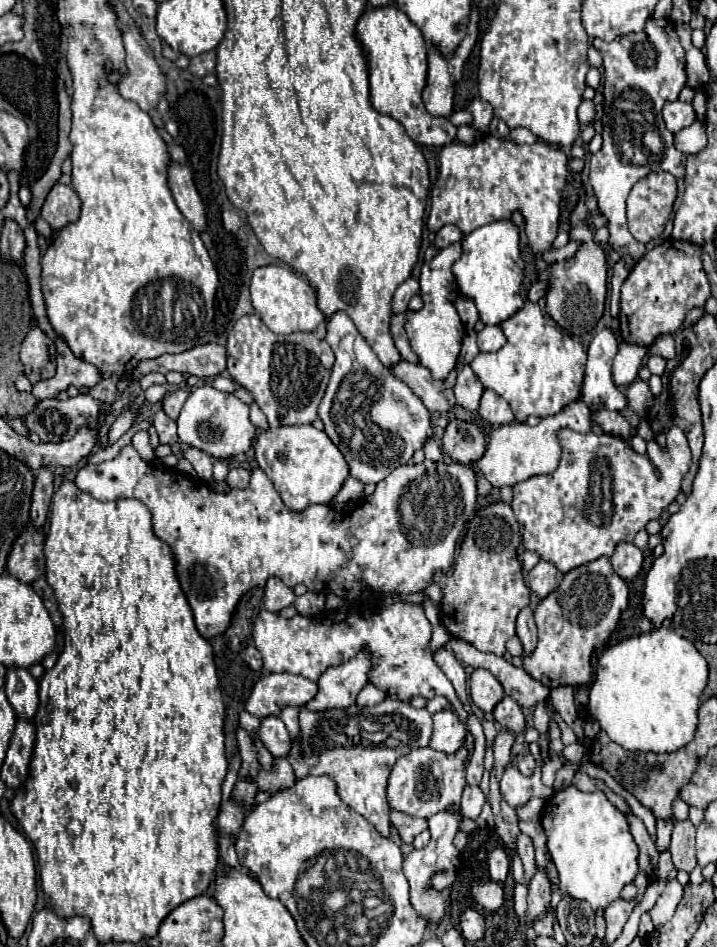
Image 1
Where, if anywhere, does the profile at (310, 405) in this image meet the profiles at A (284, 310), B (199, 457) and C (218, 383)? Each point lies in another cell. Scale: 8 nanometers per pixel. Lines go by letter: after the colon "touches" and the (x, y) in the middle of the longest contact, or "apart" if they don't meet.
A: touches (276, 332)
B: apart
C: touches (231, 378)

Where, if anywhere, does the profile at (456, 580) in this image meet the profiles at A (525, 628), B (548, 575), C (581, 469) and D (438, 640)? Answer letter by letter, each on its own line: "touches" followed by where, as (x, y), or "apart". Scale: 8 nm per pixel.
A: touches (517, 617)
B: touches (527, 585)
C: touches (517, 522)
D: touches (445, 629)

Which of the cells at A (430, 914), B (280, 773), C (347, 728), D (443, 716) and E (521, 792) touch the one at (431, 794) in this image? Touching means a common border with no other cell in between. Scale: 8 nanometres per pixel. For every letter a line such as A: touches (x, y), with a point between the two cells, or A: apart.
A: touches (442, 812)
B: apart
C: touches (393, 766)
D: touches (445, 752)
E: apart

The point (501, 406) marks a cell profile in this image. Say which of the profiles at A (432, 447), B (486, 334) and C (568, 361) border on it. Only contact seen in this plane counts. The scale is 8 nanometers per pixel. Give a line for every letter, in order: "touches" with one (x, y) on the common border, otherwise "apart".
A: apart
B: apart
C: touches (504, 399)

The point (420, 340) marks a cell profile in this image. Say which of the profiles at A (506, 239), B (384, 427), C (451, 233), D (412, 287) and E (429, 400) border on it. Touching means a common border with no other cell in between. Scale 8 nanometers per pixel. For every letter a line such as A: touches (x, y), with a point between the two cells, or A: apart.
A: touches (453, 265)
B: apart
C: touches (450, 244)
D: touches (419, 286)
E: touches (430, 371)

